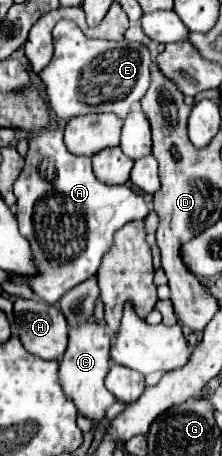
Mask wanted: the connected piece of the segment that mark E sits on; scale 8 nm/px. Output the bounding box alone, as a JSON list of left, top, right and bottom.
[41,18,153,120]

